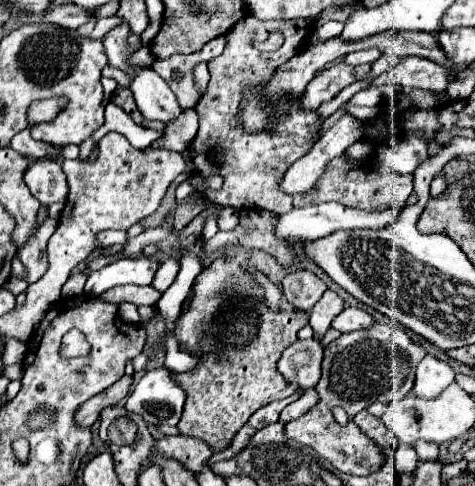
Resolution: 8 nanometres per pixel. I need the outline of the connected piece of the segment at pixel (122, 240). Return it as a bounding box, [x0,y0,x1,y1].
[98,231,128,247]

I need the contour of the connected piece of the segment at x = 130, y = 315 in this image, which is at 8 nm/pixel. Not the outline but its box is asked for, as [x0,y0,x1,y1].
[118,303,140,325]

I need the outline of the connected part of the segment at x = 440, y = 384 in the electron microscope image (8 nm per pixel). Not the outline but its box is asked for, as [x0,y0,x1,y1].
[414,355,454,399]

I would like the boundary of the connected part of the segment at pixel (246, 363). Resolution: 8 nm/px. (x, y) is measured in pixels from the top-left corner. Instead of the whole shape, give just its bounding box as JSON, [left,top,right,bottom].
[174,297,310,453]

